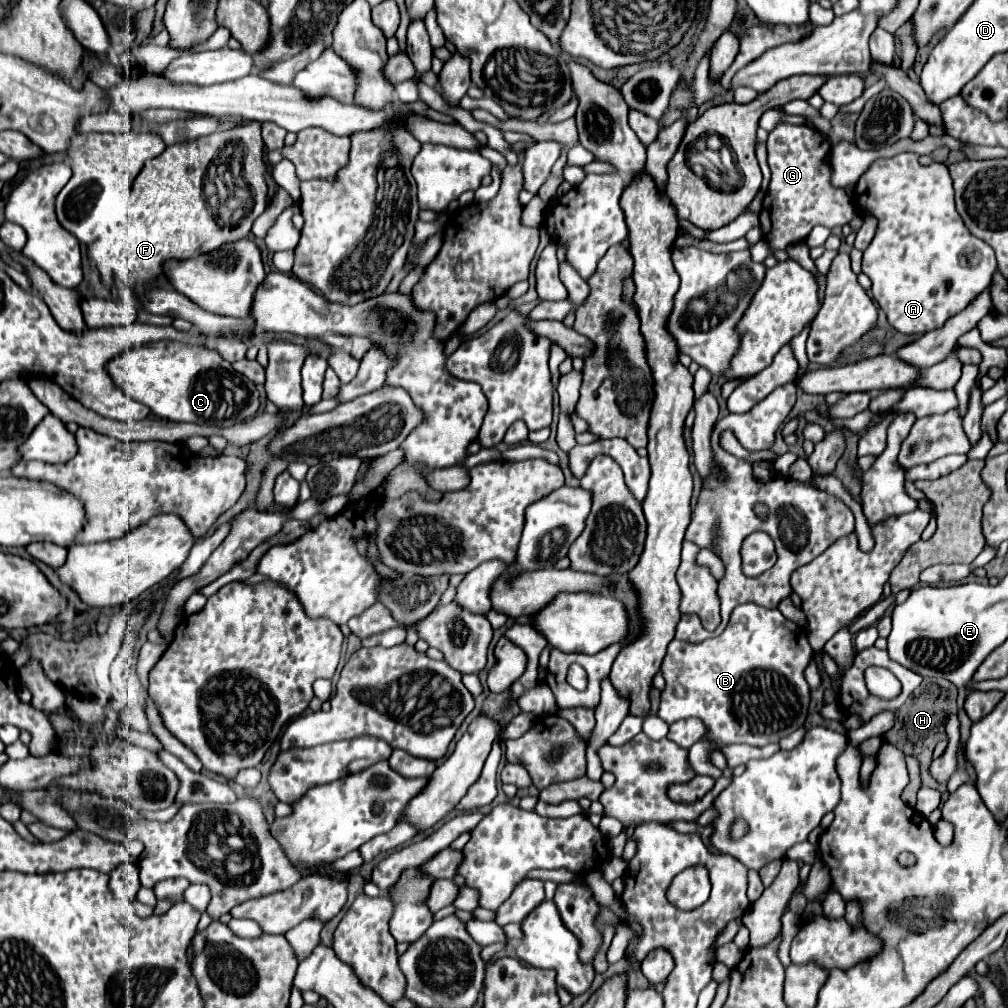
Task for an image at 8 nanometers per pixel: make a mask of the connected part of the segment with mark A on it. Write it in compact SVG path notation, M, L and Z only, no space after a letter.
M916 153L876 159L854 187L854 199L862 217L868 215L878 221L876 235L864 251L862 271L872 281L874 301L886 313L888 323L896 331L924 335L936 327L942 327L952 315L962 311L980 291L984 291L988 283L992 283L996 255L988 243L976 239L968 227L964 227L964 221L954 205L952 179L946 165L922 165Z

